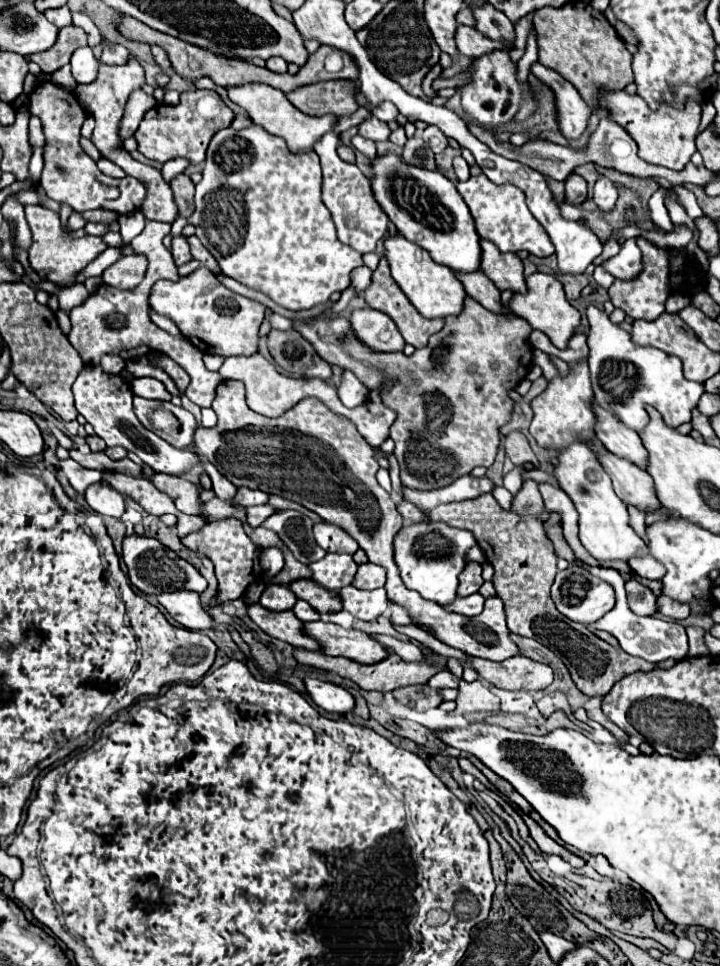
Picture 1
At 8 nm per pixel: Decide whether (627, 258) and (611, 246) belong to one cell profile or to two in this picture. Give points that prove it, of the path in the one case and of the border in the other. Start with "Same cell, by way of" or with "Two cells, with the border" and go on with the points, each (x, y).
Two cells, with the border (601, 266), (604, 263), (604, 261), (607, 261), (608, 259), (611, 259), (612, 257), (618, 255), (618, 253), (620, 253), (621, 246)

